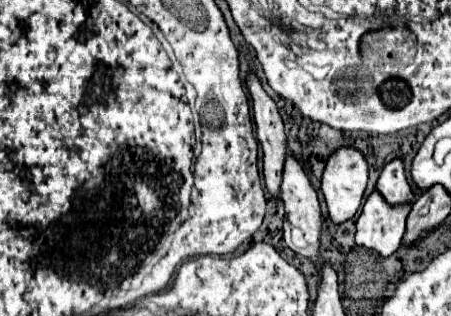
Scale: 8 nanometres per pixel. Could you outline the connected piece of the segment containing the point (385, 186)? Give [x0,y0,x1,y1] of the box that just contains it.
[376,159,416,207]

